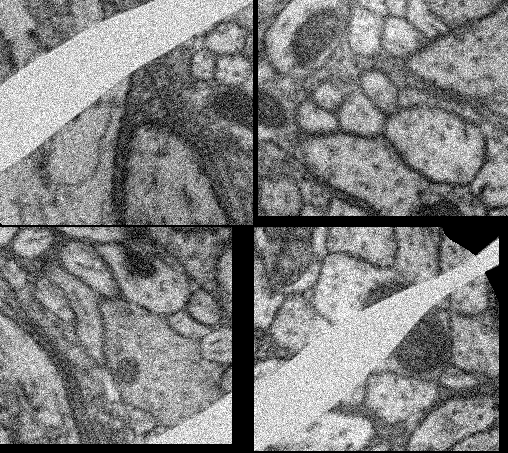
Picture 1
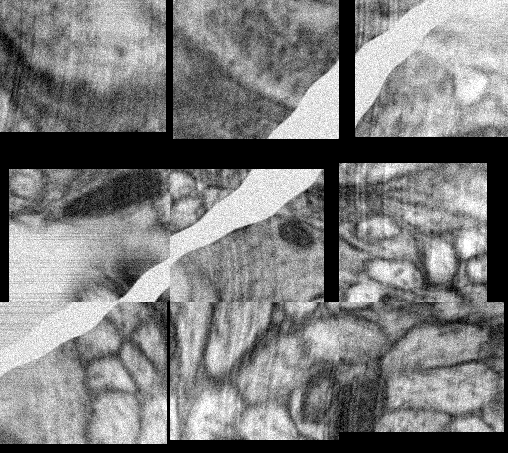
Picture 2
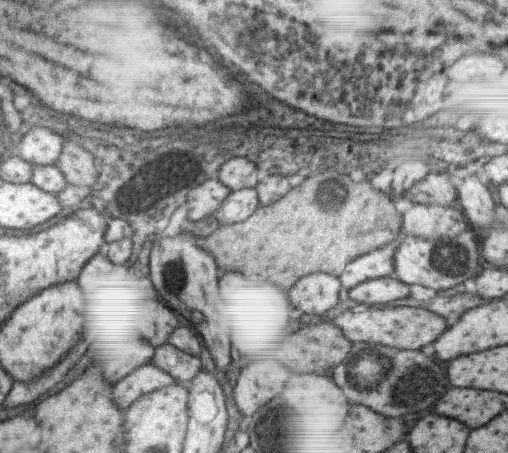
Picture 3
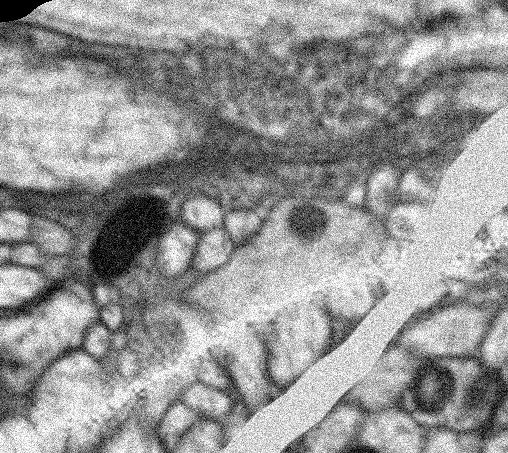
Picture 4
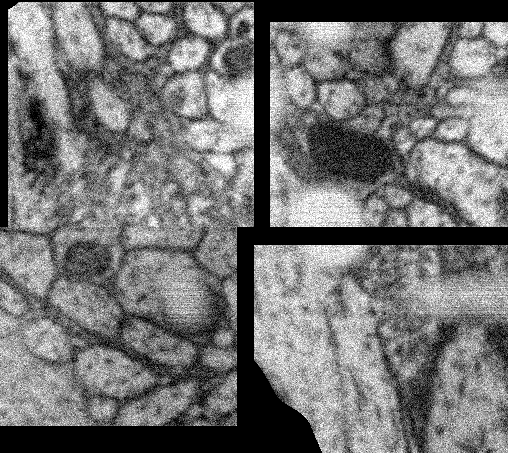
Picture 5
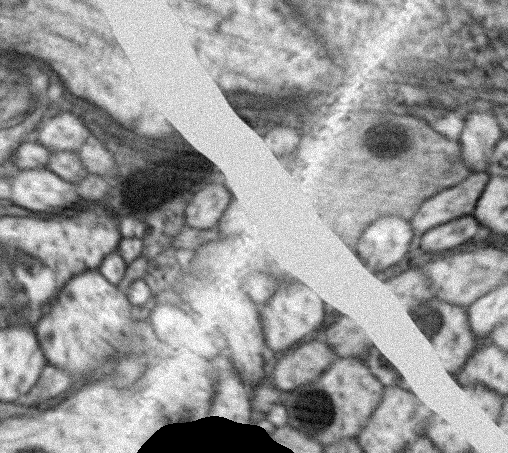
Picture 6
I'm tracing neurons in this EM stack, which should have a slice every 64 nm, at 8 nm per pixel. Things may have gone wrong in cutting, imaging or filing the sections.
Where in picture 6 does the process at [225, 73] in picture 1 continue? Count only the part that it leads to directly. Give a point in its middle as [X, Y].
[204, 212]

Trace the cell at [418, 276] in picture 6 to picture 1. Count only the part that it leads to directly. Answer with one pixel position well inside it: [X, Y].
[296, 326]

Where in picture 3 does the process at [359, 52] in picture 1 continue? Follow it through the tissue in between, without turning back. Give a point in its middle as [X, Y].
[152, 322]

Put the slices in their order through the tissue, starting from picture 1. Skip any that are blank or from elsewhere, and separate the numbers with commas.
1, 2, 3, 4, 5, 6

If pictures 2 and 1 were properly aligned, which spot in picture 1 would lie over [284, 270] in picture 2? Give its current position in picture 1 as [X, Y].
[173, 366]

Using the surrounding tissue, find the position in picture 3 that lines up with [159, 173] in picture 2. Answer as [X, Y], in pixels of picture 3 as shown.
[197, 159]

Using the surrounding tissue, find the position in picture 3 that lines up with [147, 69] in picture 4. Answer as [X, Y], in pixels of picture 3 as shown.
[218, 31]

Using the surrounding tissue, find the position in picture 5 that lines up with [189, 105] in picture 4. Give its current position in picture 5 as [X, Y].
[443, 366]

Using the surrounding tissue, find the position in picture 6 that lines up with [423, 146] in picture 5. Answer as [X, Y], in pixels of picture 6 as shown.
[114, 237]

